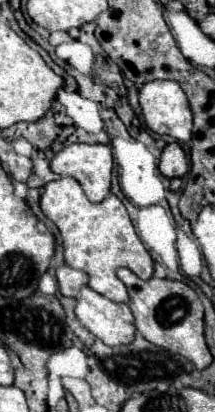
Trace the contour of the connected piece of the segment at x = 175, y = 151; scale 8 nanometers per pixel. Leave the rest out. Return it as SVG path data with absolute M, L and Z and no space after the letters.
M168 143L160 155L160 173L168 179L182 177L188 173L188 157L178 143Z

